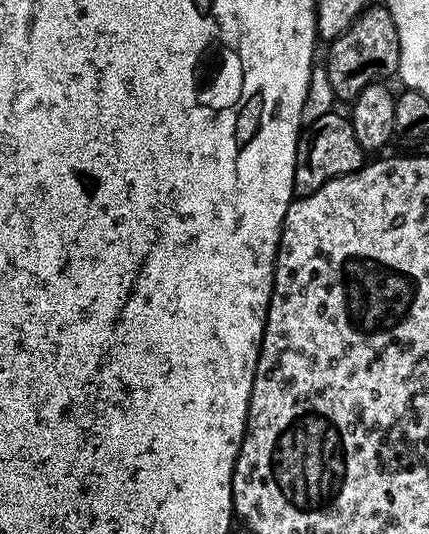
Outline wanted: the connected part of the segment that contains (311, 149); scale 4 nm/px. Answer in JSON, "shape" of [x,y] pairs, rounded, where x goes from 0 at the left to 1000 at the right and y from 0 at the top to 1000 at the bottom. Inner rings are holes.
{"shape":[[[755,212],[727,236],[711,240],[699,253],[690,277],[690,318],[685,350],[690,361],[706,365],[741,358],[781,331],[804,331],[811,324],[832,324],[853,307],[853,281],[834,268],[825,238],[809,217],[793,212]]]}

